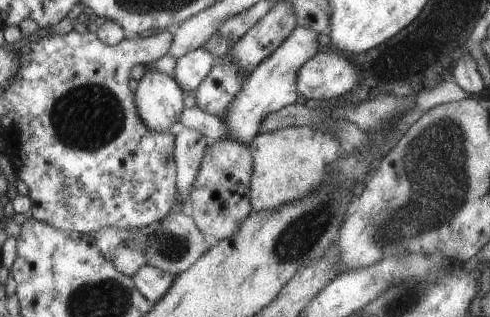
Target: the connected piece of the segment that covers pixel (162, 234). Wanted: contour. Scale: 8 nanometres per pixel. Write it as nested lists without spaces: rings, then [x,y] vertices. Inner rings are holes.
[[[188,211],[172,212],[157,223],[158,228],[152,230],[147,236],[144,256],[146,256],[147,265],[158,268],[161,272],[168,272],[172,275],[183,272],[211,246],[212,242],[198,231]]]

